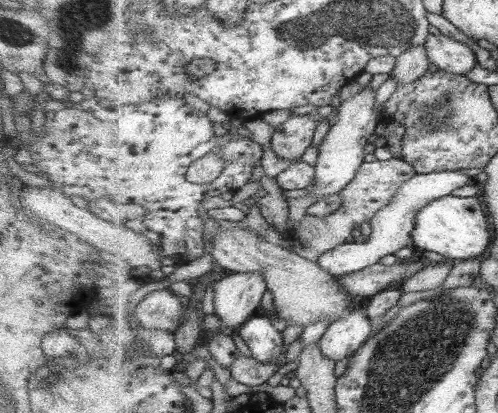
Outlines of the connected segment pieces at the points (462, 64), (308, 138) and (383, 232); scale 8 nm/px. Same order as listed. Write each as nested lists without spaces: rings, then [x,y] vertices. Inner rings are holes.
[[[430,34],[425,45],[429,61],[437,67],[453,74],[466,74],[479,66],[475,52],[449,36]]]
[[[292,116],[274,130],[271,149],[278,158],[293,159],[303,156],[311,144],[318,122],[311,116]]]
[[[459,171],[429,174],[417,173],[411,180],[405,181],[405,184],[400,186],[393,202],[382,208],[374,216],[374,219],[370,222],[372,232],[367,241],[339,245],[337,248],[322,254],[317,264],[336,278],[357,273],[378,264],[381,258],[399,252],[401,248],[407,247],[412,242],[412,230],[415,226],[415,219],[422,208],[425,208],[432,200],[449,196],[453,194],[453,190],[471,184],[472,180],[474,180],[473,177],[462,174]]]

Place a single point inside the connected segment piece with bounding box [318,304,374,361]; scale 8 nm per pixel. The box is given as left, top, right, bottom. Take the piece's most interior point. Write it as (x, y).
(346, 335)

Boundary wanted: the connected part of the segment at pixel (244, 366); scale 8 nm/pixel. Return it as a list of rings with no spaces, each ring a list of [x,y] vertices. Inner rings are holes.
[[[240,354],[229,371],[236,382],[247,386],[259,386],[265,384],[271,376],[275,376],[277,370],[281,370],[279,363],[261,362],[253,356],[244,357]]]

